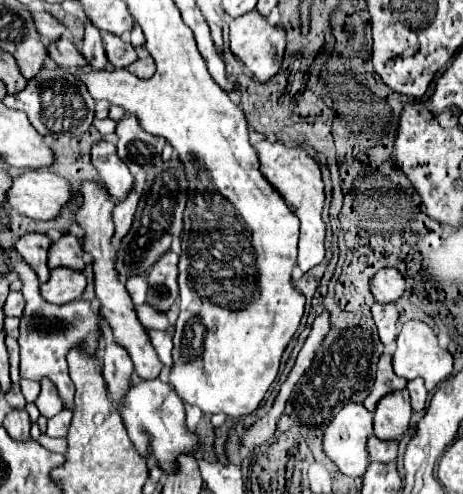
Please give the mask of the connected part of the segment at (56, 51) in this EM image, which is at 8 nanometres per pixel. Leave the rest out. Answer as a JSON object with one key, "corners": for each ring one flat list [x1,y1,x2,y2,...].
{"corners":[[61,36,59,40,47,44,47,54,63,68,75,68,87,64,87,60,83,60,81,52,73,46,73,42,67,36]]}

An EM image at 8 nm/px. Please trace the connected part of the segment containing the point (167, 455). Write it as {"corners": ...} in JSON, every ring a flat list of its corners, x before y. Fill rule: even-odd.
{"corners":[[135,378,135,384,131,384,131,392,127,394,127,408,123,408,121,418,125,422,125,428,137,454,147,458,149,462,155,462,165,476,179,472,177,458,181,454,191,454,195,458,203,456,201,438,195,434,195,430,187,428,185,424,185,402,169,384,161,382,159,378,155,380]]}

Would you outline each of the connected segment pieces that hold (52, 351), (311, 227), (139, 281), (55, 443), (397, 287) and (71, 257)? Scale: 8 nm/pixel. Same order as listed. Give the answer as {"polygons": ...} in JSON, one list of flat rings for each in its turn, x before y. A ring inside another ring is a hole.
{"polygons":[[[23,260,13,262,11,270,21,278,23,294,25,294,25,310,21,316,19,338,17,338,19,356,21,356,19,374,21,374,21,378,29,378,35,382,49,378,57,388,63,408,73,410,73,382,69,380,65,356,75,346,83,354,97,356,97,352,101,350,99,340,101,340,101,320,103,318,99,316,99,312,93,312,89,300,75,300,75,302,63,304,63,306,43,300,43,296,39,294,39,280,37,280,35,272]],[[263,140,261,144,257,144,257,154,259,154,259,162,261,162,261,174,281,194,281,198,287,202,287,206,301,220,297,266,303,272,307,272,325,258,325,222,321,220,325,196,323,196,323,180,321,180,319,164,303,148,291,150,291,148,283,146,281,142,269,142,269,140]],[[131,276,125,284,133,304,143,304,147,298,147,276]],[[41,436,41,438,39,438,39,444,45,446,47,450,51,450,51,452,59,452,59,454,63,454,63,452,67,450,67,442,65,442,65,438,49,438,49,436]],[[381,268,371,278,371,294,381,304,395,302,403,294,403,290,405,290,405,278,395,268]],[[63,234,59,242,53,242,49,252,49,268,71,268,83,272,83,244,75,234]]]}

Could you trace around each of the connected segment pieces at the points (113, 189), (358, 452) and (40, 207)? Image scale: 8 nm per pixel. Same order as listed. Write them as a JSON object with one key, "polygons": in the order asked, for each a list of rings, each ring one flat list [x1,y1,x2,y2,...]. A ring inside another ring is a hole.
{"polygons":[[[97,140,91,146,91,162,101,176,107,192,115,202,123,200,123,196,133,188,135,178,131,176,129,168,119,160,117,148,109,140]],[[349,402,325,426,325,430,323,430,323,452,341,470,341,474,345,474,345,476,363,476,367,466,369,466,367,438,371,434,373,434,373,414,367,412,367,408,363,404]],[[49,170,23,172,15,178,7,196,13,210,43,222,61,216,61,210,75,198,71,184]]]}

